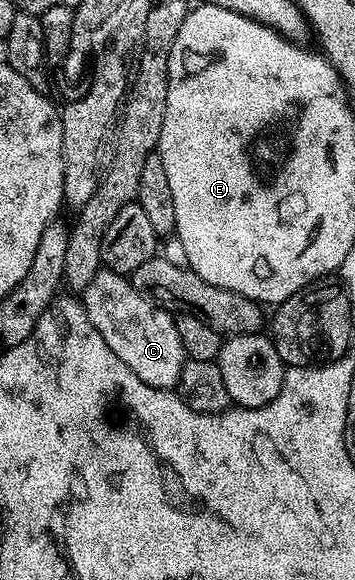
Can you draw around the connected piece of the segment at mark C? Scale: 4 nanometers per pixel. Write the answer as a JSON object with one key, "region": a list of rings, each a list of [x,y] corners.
{"region":[[[105,269],[98,271],[96,277],[86,286],[82,292],[82,304],[85,312],[88,313],[88,321],[96,325],[96,333],[104,337],[108,349],[136,373],[148,385],[163,389],[174,389],[178,386],[178,378],[182,372],[183,365],[188,362],[184,345],[180,345],[180,333],[176,333],[174,324],[175,316],[165,307],[159,307],[153,299],[147,299],[131,285],[129,278],[115,271]]]}

